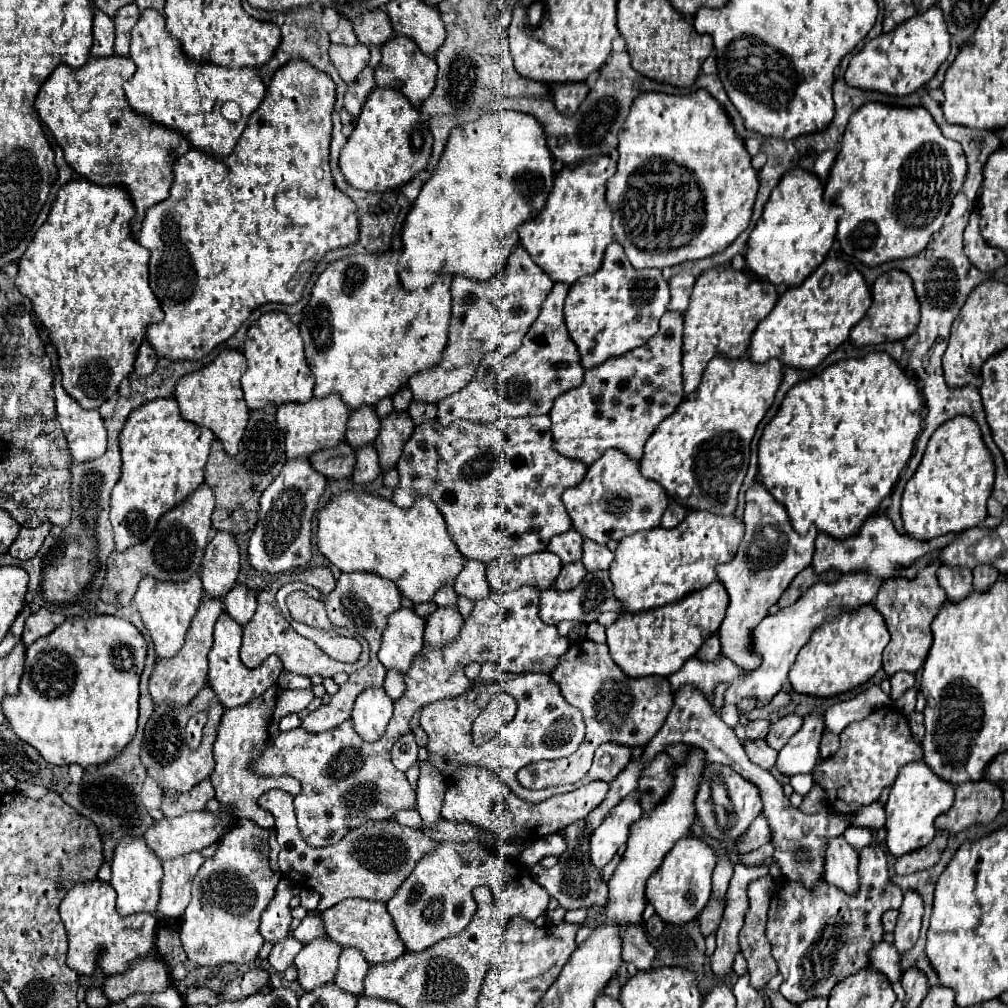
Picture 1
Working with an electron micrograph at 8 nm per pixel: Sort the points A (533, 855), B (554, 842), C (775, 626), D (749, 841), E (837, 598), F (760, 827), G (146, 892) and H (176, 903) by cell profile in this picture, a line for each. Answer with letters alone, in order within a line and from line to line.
A B
C E
D F
G
H

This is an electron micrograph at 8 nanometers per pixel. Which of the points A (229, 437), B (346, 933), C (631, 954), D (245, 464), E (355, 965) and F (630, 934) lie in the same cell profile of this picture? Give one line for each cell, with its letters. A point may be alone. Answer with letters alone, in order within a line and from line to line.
A
B
C F
D
E

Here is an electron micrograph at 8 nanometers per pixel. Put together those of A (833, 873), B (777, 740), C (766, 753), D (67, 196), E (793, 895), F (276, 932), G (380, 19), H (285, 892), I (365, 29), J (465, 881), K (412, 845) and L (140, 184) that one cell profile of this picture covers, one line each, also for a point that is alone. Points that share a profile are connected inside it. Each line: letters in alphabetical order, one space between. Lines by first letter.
A
B
C
D
E
F H
G I
J
K
L

